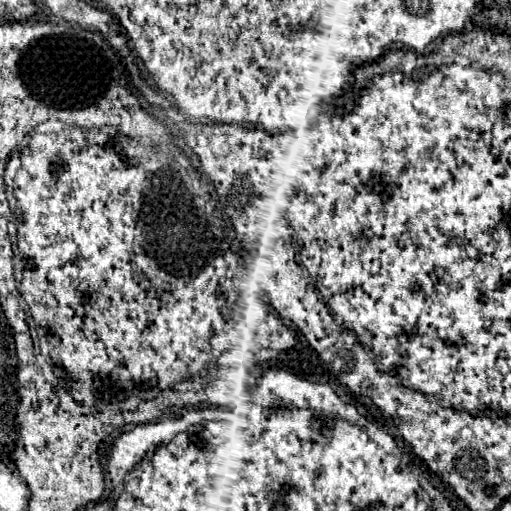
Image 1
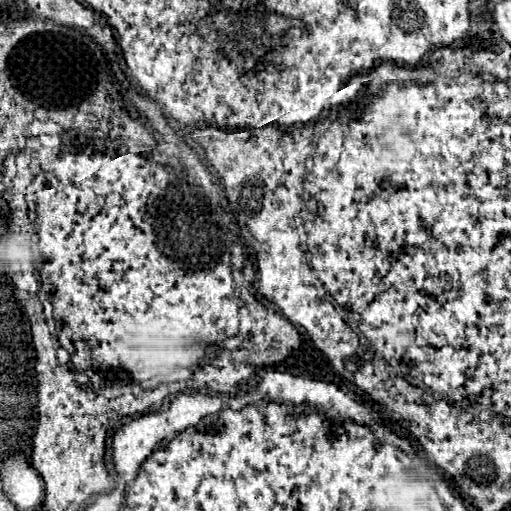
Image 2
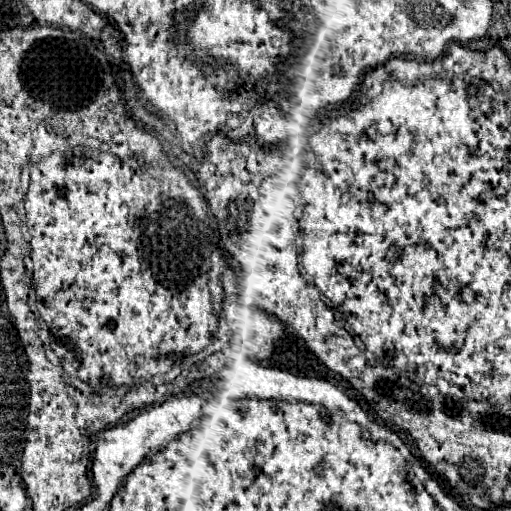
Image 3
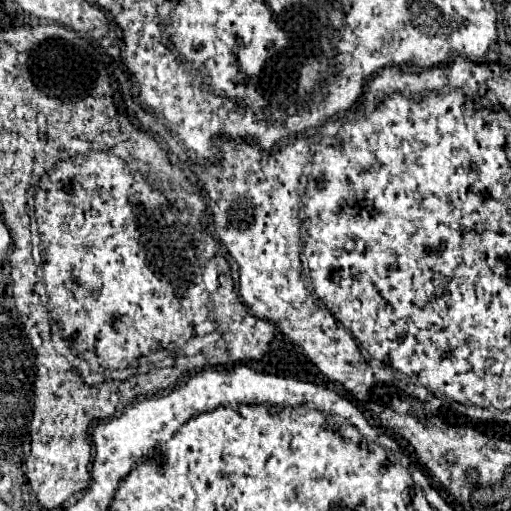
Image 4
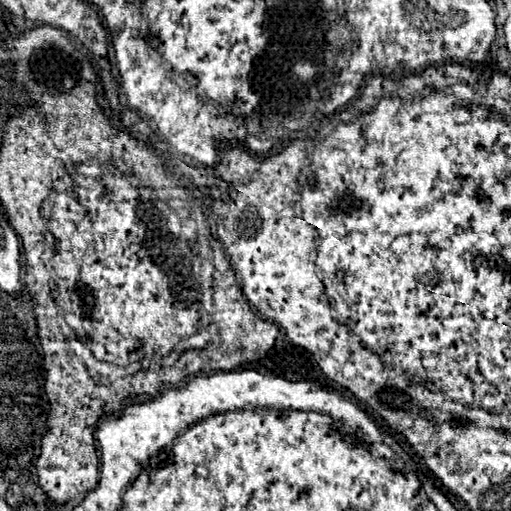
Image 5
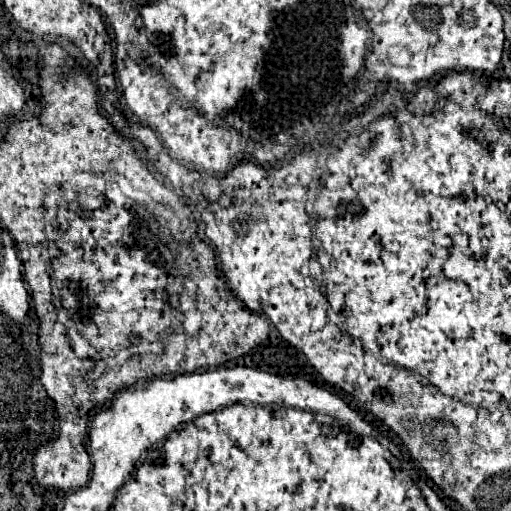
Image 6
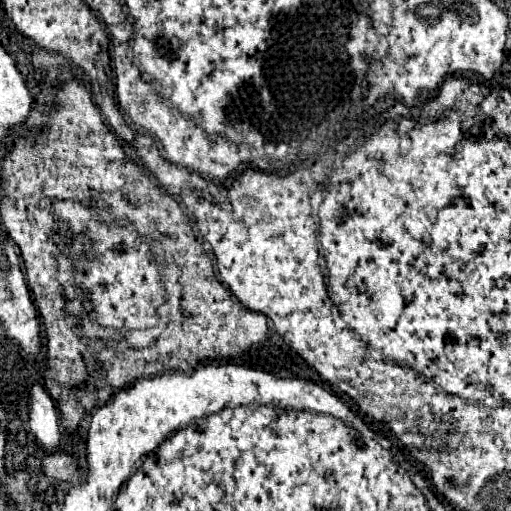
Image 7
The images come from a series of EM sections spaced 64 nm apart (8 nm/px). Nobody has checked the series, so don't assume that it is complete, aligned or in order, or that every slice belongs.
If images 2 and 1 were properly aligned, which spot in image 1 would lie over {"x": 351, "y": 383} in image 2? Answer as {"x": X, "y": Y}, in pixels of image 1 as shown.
{"x": 341, "y": 380}

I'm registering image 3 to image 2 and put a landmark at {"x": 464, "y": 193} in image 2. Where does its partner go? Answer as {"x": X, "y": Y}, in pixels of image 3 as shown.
{"x": 454, "y": 190}

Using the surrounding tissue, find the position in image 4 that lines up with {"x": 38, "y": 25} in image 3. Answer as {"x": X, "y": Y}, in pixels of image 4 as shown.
{"x": 40, "y": 19}

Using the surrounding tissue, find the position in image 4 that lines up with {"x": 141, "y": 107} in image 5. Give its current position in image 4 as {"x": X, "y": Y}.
{"x": 148, "y": 110}

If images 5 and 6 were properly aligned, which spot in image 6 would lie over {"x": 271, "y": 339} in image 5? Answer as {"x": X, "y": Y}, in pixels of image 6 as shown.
{"x": 264, "y": 336}

